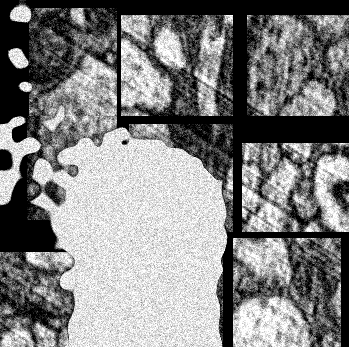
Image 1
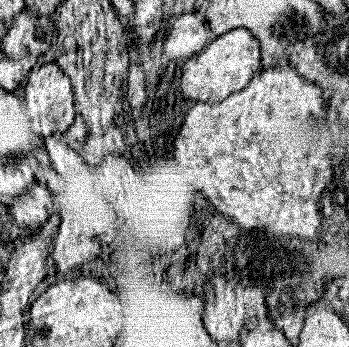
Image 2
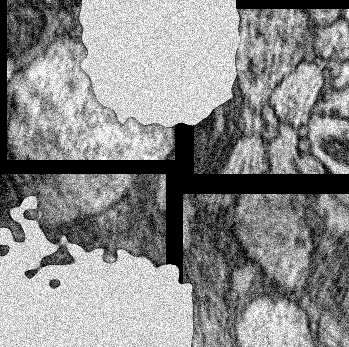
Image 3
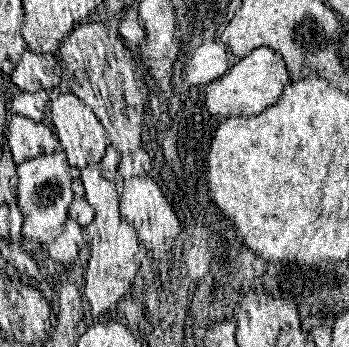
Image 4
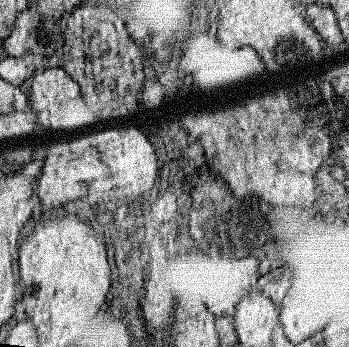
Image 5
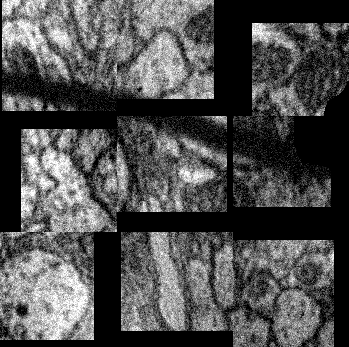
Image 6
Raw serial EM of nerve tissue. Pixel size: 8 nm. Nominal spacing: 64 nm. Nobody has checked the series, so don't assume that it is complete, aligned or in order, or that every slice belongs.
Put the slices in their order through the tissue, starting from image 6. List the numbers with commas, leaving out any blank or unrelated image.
6, 5, 2, 4, 3, 1

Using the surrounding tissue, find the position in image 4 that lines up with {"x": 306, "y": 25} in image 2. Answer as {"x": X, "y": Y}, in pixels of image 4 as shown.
{"x": 326, "y": 35}

